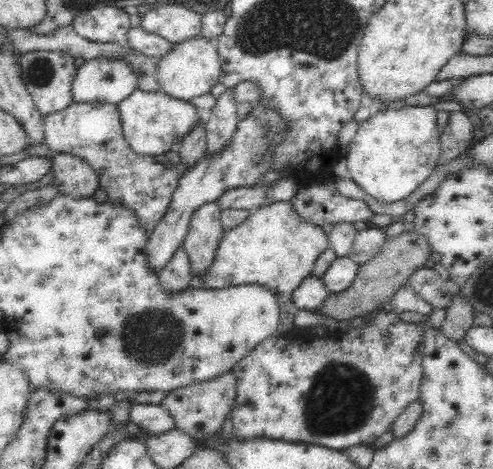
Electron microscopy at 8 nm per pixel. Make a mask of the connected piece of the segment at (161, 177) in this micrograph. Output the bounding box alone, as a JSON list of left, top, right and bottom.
[42,101,179,234]

